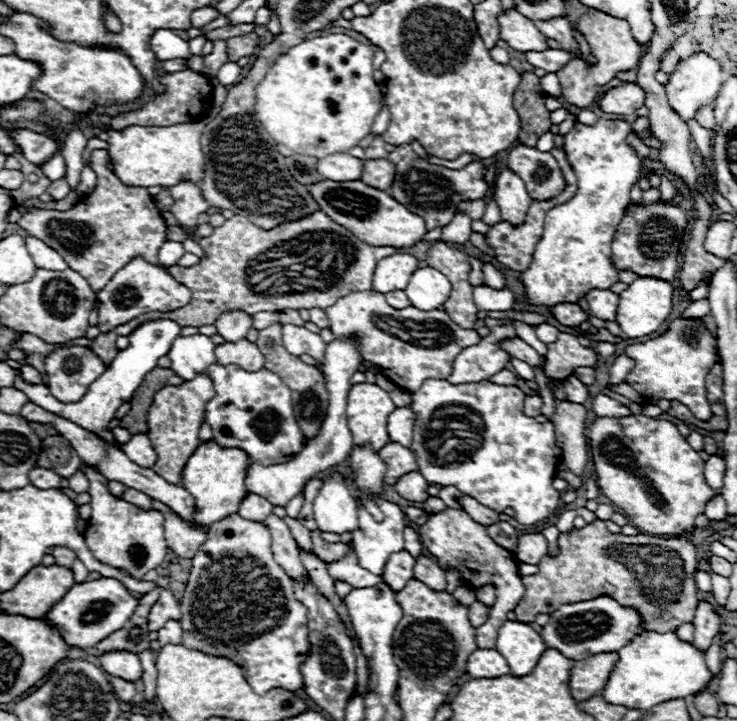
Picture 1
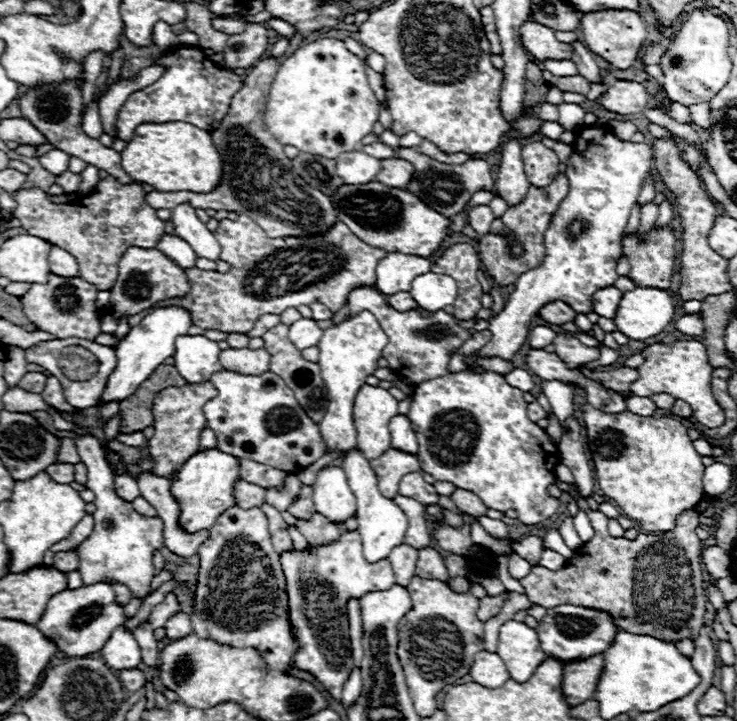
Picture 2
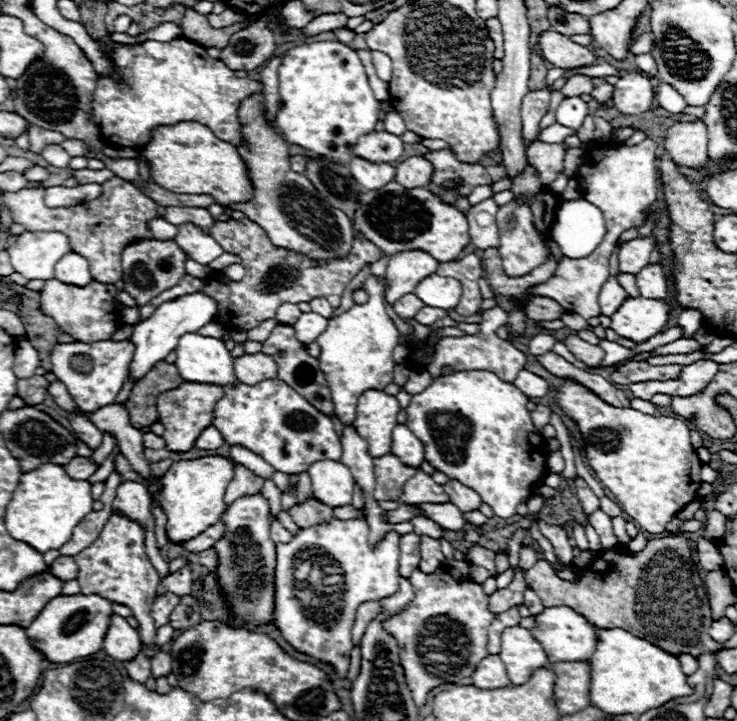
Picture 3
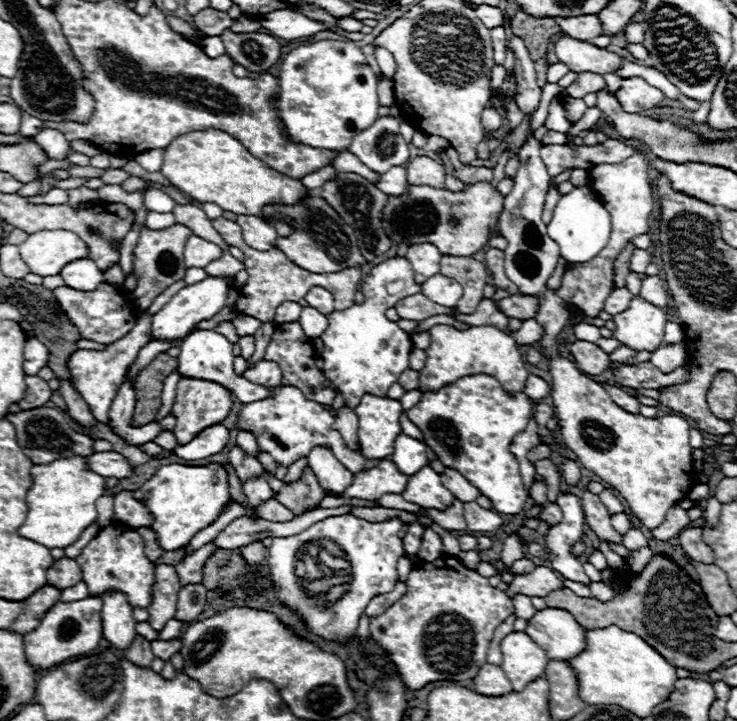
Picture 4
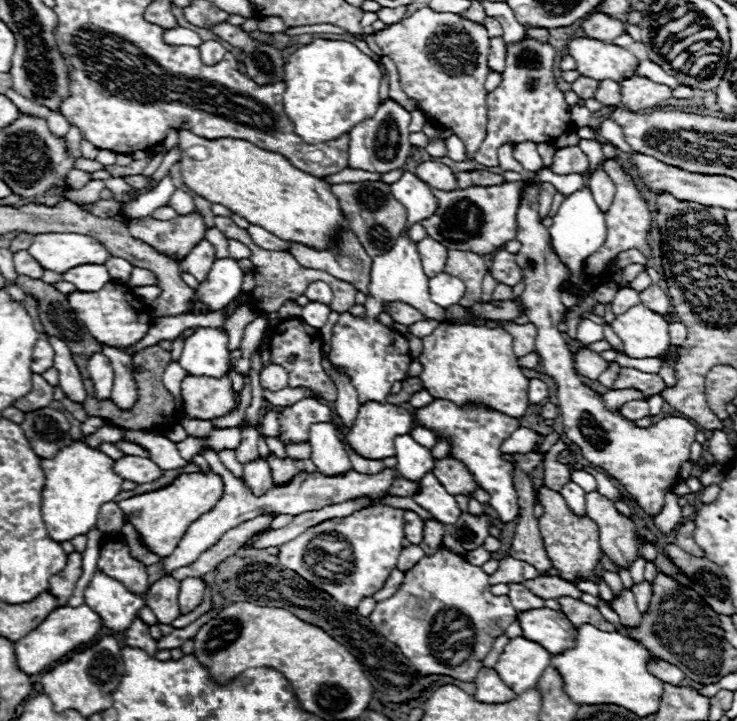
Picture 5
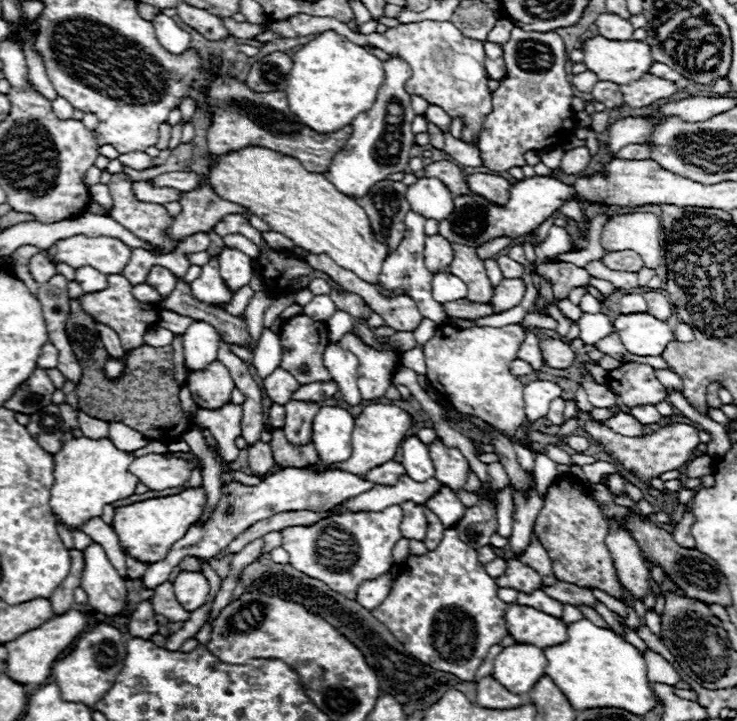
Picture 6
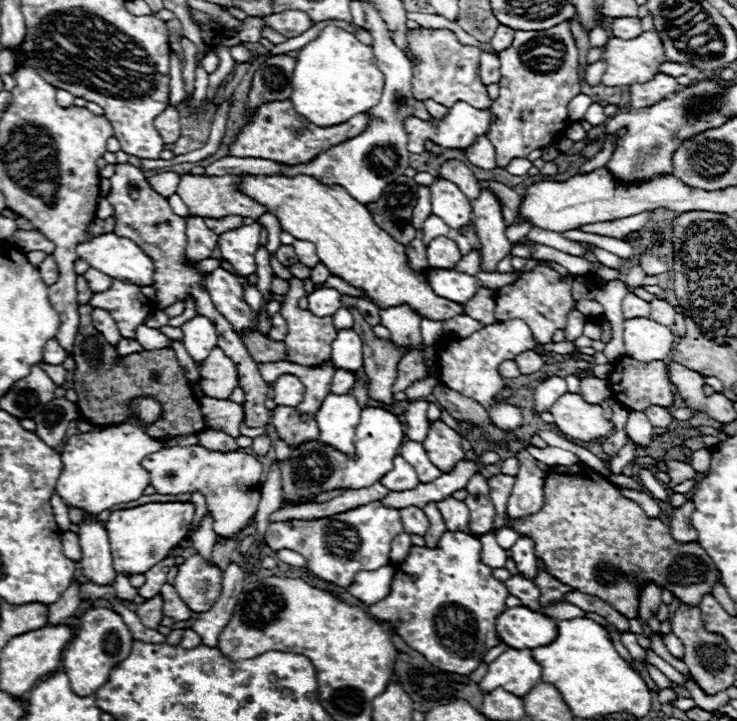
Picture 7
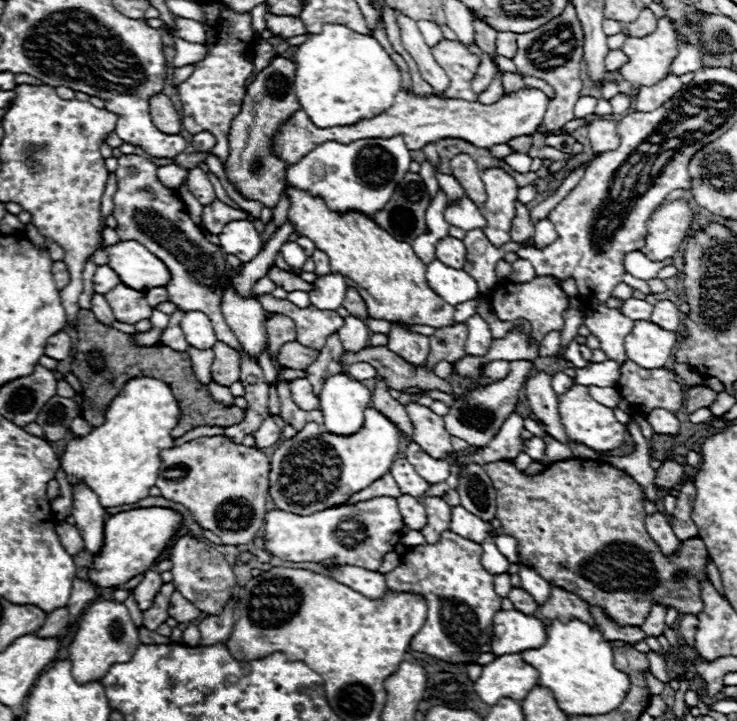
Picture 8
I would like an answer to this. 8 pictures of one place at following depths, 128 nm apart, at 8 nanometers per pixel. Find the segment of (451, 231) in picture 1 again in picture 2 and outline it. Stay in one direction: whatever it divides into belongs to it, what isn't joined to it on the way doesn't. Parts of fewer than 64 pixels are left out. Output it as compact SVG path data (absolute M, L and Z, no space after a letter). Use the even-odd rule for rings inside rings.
M478 191L474 193L463 210L465 223L468 223L468 210L480 204L488 205L495 196L494 193L489 191Z

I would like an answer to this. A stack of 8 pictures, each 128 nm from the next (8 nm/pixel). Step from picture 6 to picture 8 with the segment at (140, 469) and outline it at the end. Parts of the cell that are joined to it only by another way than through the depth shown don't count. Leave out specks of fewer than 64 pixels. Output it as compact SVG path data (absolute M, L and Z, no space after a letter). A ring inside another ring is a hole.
M204 436L204 438L196 438L192 442L186 442L182 446L170 448L168 452L162 452L162 460L164 460L164 464L160 466L160 476L156 480L160 494L164 498L188 508L194 522L202 530L214 532L216 536L220 536L220 540L224 544L230 544L230 546L248 544L254 540L258 530L262 530L264 516L266 516L270 460L260 448L236 444L226 436Z

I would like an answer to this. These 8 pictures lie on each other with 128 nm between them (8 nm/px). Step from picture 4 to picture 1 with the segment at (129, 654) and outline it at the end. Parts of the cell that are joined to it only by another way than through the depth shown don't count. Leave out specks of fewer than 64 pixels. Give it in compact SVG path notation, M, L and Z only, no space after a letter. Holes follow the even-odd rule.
M110 676L108 680L112 680L112 688L116 688L116 696L120 696L120 700L130 702L134 698L134 694L136 694L134 682L128 682L124 678L114 678L114 676Z

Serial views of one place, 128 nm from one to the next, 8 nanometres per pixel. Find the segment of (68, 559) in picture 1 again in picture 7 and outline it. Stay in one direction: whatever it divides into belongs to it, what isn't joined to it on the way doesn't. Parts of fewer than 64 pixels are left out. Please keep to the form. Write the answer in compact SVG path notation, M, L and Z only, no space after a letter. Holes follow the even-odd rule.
M64 532L62 534L62 546L64 546L64 554L70 558L70 560L80 560L82 558L82 550L80 550L80 544L78 544L78 534L76 532ZM72 580L70 588L60 596L60 600L48 606L48 610L50 610L48 624L50 626L62 624L66 618L70 618L78 610L78 606L80 606L80 594L78 594L78 590L80 590L80 584L76 580Z

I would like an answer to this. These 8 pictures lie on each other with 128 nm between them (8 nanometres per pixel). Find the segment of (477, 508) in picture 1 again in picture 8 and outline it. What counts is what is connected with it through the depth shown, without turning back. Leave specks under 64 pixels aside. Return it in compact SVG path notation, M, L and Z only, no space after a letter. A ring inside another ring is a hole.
M410 402L406 406L406 412L412 420L412 440L416 444L420 444L430 456L442 458L444 454L452 452L452 444L450 444L450 434L444 428L444 420L442 416L434 414L430 408Z

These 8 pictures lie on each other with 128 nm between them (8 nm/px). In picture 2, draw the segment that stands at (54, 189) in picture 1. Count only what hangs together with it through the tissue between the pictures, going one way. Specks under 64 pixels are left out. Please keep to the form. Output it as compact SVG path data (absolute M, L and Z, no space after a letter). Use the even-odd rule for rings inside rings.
M70 170L62 172L58 178L56 178L56 184L60 184L64 188L64 192L76 192L78 186L82 182L82 174L74 174Z

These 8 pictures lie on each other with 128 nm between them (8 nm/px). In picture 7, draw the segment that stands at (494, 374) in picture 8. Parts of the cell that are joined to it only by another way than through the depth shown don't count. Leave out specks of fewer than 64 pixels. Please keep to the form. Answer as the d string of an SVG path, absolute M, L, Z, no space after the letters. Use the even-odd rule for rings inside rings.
M504 360L498 366L498 372L500 372L502 378L516 378L516 376L520 376L520 370L518 370L518 366L516 366L514 360Z

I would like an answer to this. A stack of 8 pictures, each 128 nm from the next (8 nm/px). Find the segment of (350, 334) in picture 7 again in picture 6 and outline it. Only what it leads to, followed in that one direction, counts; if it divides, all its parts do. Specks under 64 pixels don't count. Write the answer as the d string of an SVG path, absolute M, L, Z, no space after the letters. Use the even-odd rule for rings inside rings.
M338 342L336 344L328 344L328 348L324 350L324 366L328 368L332 380L338 382L340 386L340 396L346 404L356 406L360 404L362 396L358 392L356 386L356 376L358 376L358 358L344 350Z

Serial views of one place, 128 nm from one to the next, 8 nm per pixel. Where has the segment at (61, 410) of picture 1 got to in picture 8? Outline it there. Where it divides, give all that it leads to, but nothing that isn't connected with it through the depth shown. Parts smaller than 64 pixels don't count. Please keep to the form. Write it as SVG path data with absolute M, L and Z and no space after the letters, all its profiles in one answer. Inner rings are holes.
M232 220L220 234L220 248L224 254L234 254L242 262L252 260L260 252L262 238L254 228L252 220Z

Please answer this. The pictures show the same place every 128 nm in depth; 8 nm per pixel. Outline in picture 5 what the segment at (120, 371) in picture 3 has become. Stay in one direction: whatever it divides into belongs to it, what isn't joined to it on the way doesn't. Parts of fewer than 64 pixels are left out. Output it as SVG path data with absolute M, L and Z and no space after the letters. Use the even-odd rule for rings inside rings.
M94 354L88 362L88 372L90 372L90 378L94 380L96 396L110 398L112 384L114 384L114 372L112 372L110 360L104 354ZM122 430L122 432L128 440L146 448L150 452L150 458L156 460L156 464L160 464L160 468L164 470L180 470L188 464L178 454L174 442L170 442L166 436L156 436L150 432L134 432L134 430Z

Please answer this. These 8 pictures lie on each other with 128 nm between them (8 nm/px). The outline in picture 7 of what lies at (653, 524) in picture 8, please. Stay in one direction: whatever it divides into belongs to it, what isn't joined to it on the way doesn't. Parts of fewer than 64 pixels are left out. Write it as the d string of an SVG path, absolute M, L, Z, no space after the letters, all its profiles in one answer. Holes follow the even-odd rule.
M620 488L620 492L624 492L624 496L630 496L632 500L636 500L642 508L644 508L644 512L646 512L646 516L648 518L660 518L660 514L662 514L662 510L660 510L660 506L658 506L658 502L652 498L652 496L648 496L648 494L644 494L644 492L634 492L634 490L626 490L626 488Z

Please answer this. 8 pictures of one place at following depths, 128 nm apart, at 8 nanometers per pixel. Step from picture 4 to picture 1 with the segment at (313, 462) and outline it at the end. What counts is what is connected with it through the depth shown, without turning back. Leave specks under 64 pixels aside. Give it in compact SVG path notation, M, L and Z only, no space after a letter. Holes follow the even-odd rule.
M332 472L324 478L322 488L314 500L314 516L322 532L354 532L358 524L358 506L342 474ZM328 478L332 482L326 482Z

